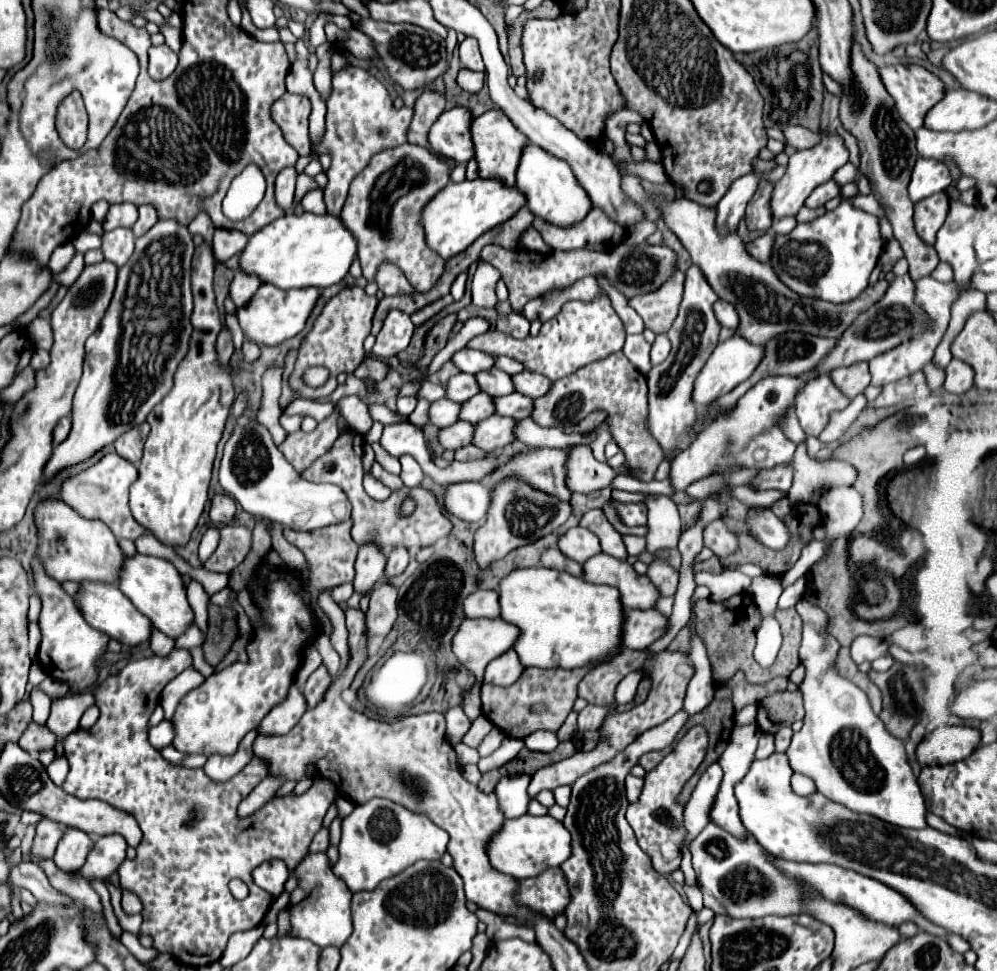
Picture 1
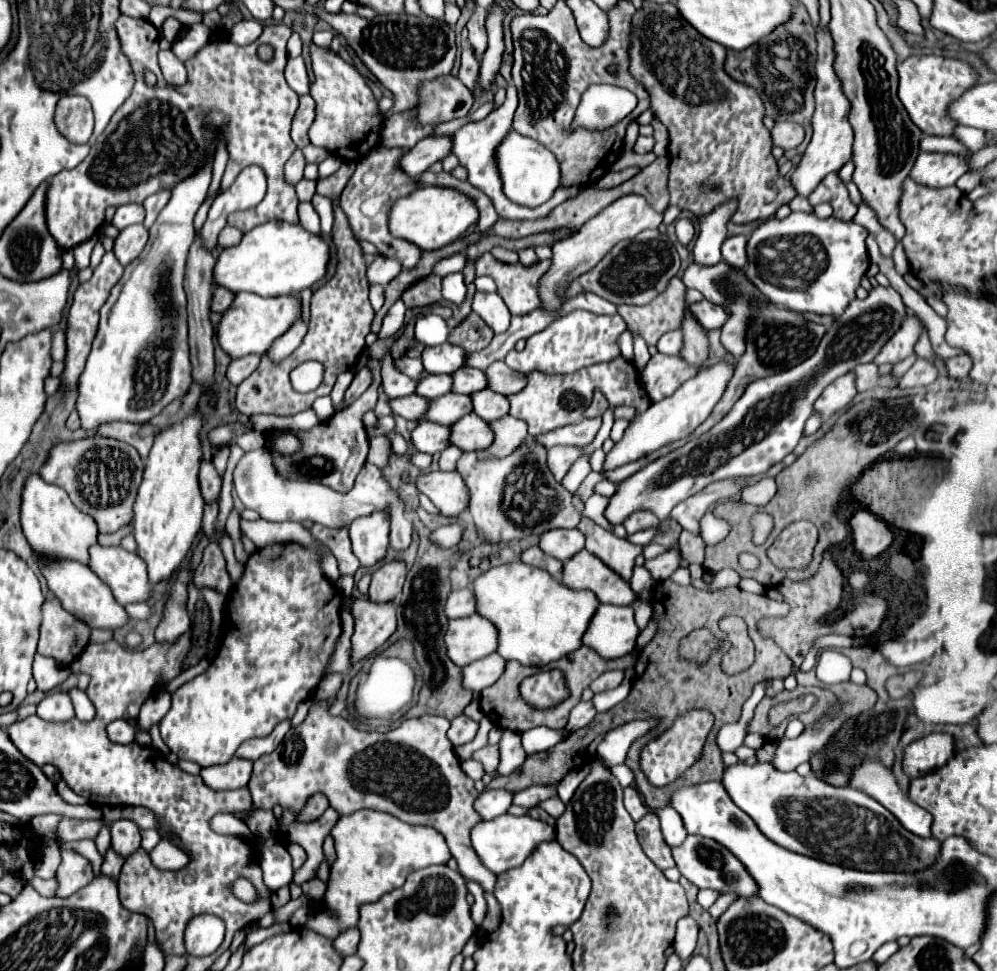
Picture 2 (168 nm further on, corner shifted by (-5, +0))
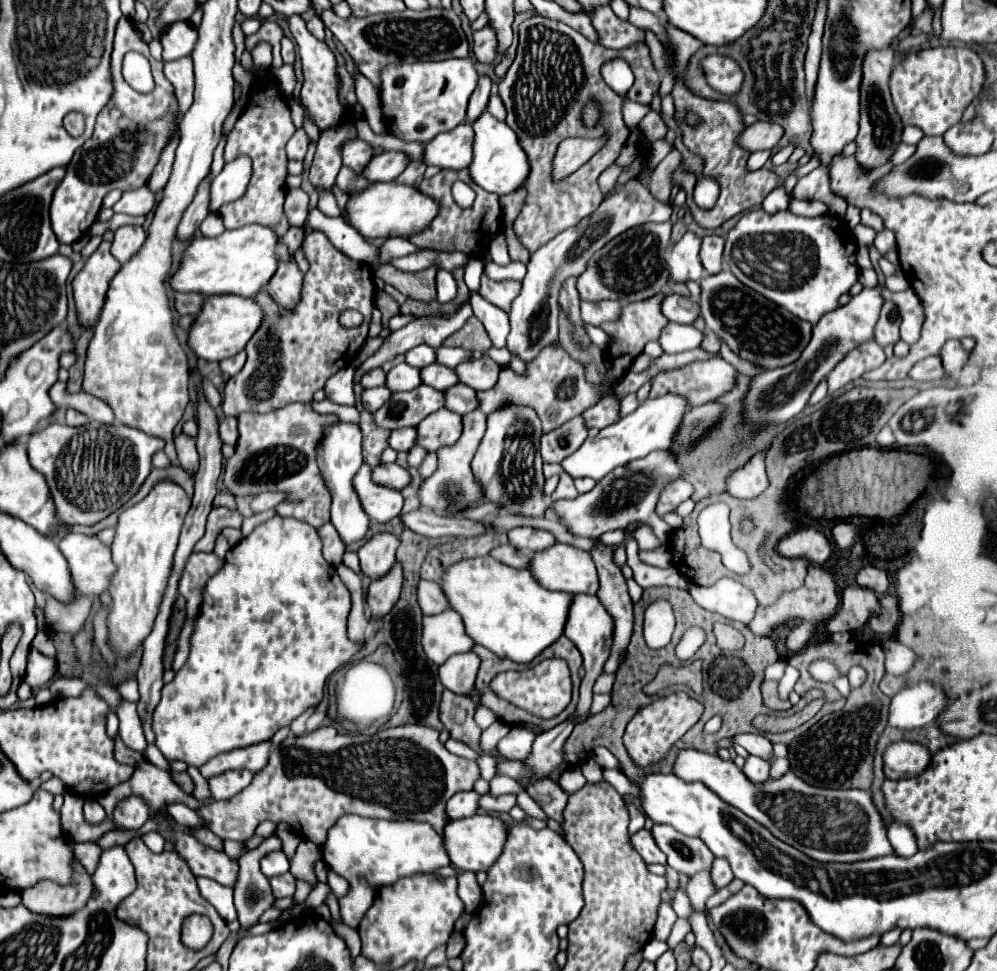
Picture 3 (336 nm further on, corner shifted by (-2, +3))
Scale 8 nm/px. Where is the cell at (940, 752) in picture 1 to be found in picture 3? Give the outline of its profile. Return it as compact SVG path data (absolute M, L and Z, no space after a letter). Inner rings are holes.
M895 742L885 750L885 774L887 778L913 778L921 774L931 762L931 752L919 742Z

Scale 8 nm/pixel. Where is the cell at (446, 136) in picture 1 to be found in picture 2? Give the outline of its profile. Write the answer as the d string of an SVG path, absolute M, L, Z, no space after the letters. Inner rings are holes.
M426 137L420 143L416 143L412 149L408 149L404 155L400 155L398 165L406 175L418 177L430 165L444 159L450 147L452 147L450 137Z

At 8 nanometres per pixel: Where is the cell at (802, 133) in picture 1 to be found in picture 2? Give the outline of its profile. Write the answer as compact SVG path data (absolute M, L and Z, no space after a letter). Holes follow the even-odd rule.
M782 121L782 123L776 123L772 127L770 135L772 135L772 145L778 145L784 151L788 151L788 149L796 149L802 143L804 129L798 123Z

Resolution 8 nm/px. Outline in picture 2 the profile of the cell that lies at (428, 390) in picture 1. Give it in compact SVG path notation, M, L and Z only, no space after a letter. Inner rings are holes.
M386 353L382 359L382 383L380 389L388 397L400 397L400 395L412 395L416 389L416 381L400 373L396 367L392 367L392 355Z

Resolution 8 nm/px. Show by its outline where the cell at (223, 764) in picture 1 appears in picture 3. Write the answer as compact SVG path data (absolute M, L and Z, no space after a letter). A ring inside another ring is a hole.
M227 770L219 776L211 776L207 782L209 782L211 796L215 800L227 800L229 796L241 792L241 788L245 788L251 782L251 778L253 774L249 770Z

